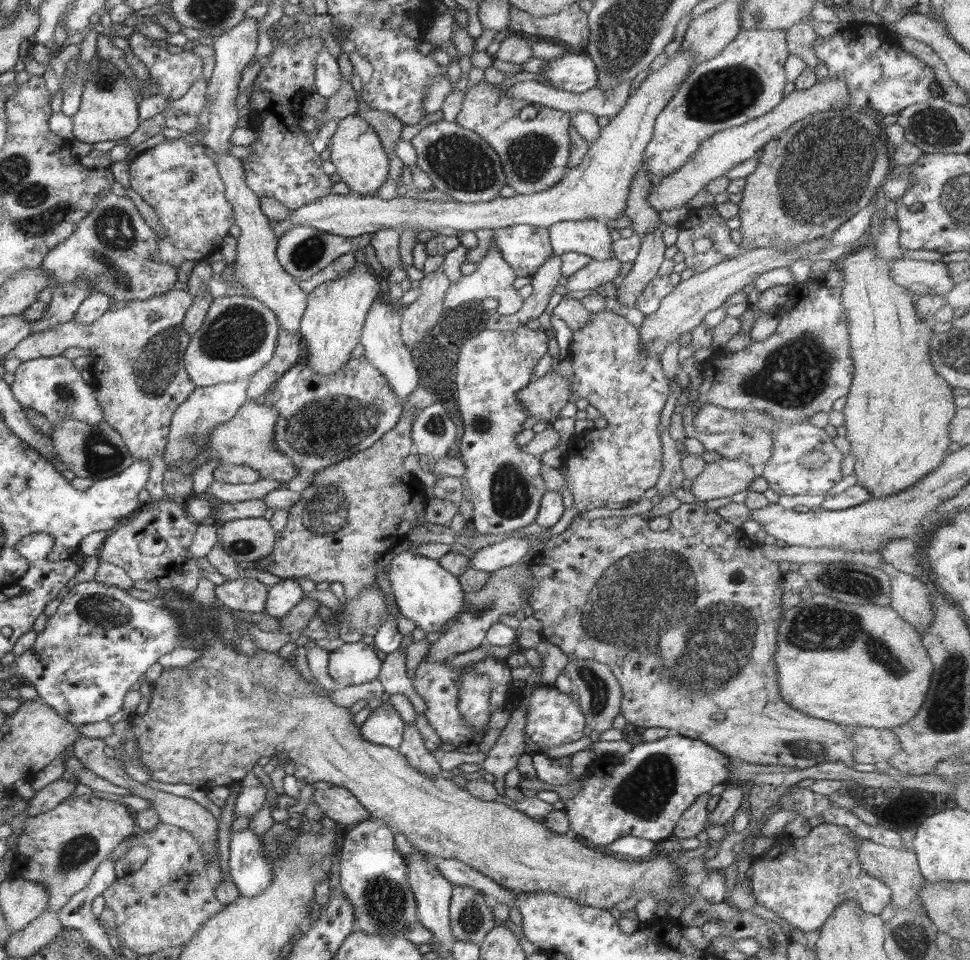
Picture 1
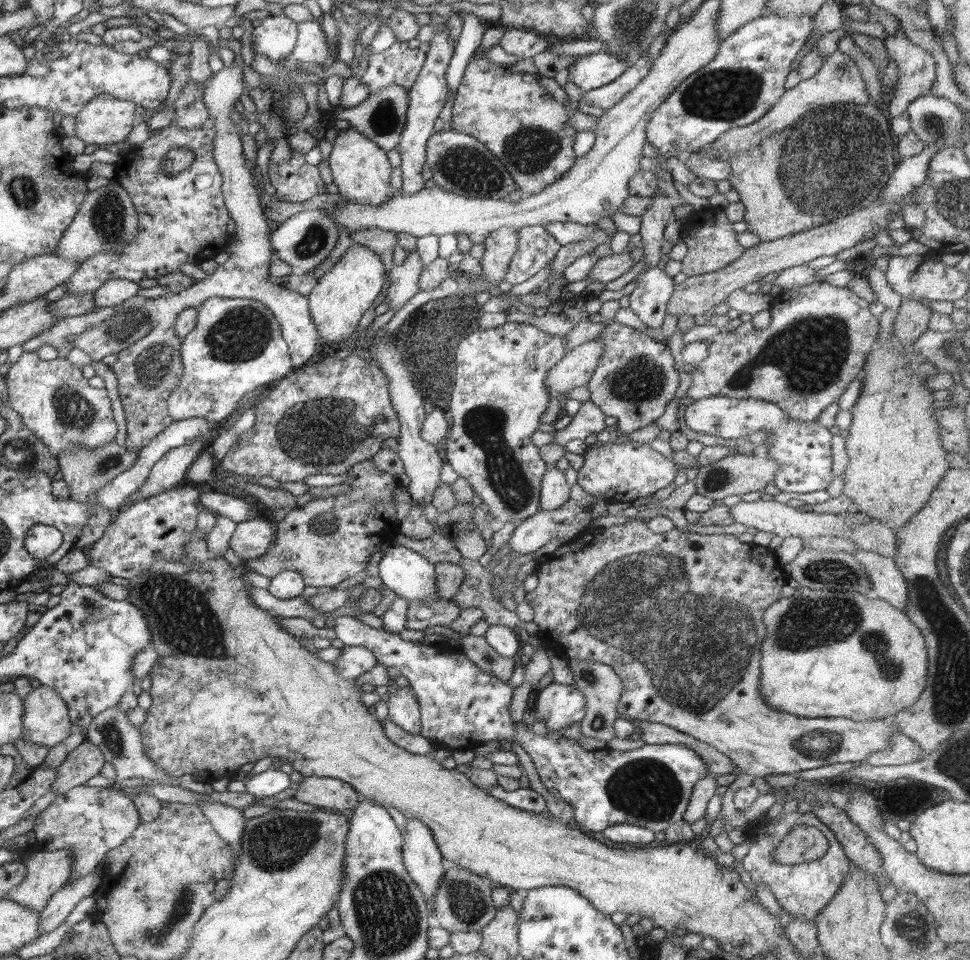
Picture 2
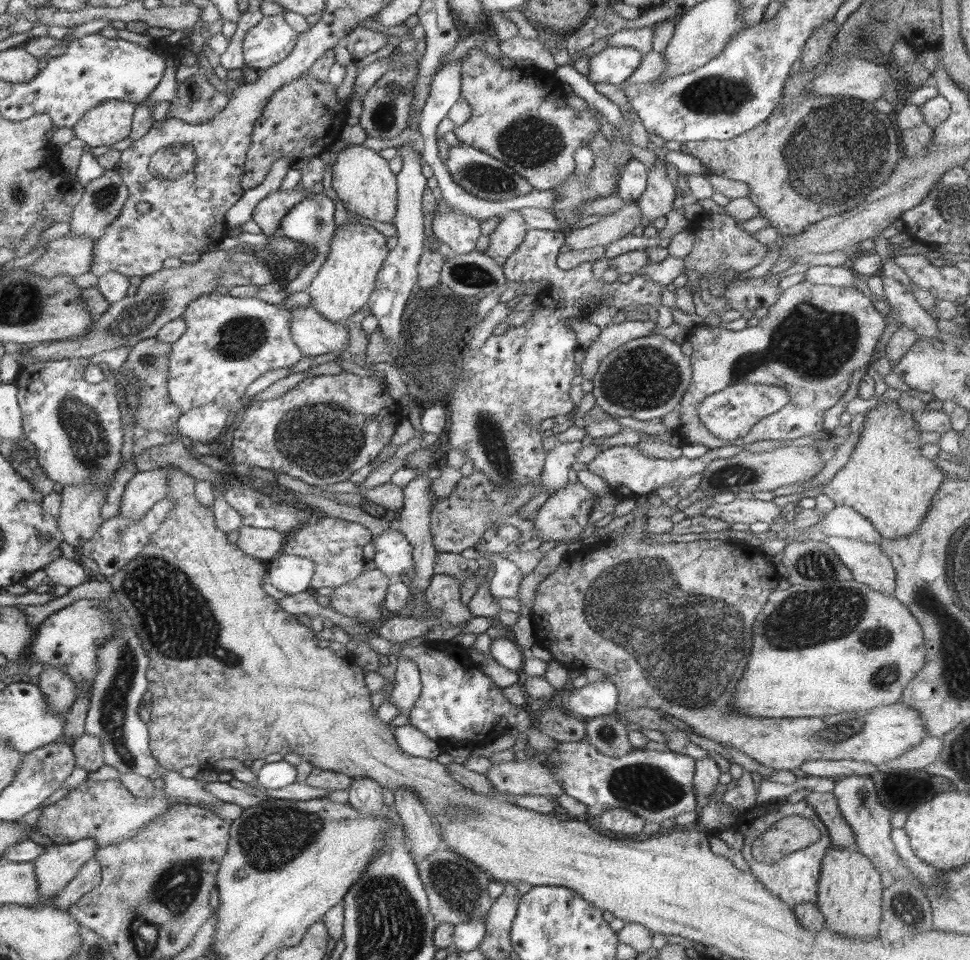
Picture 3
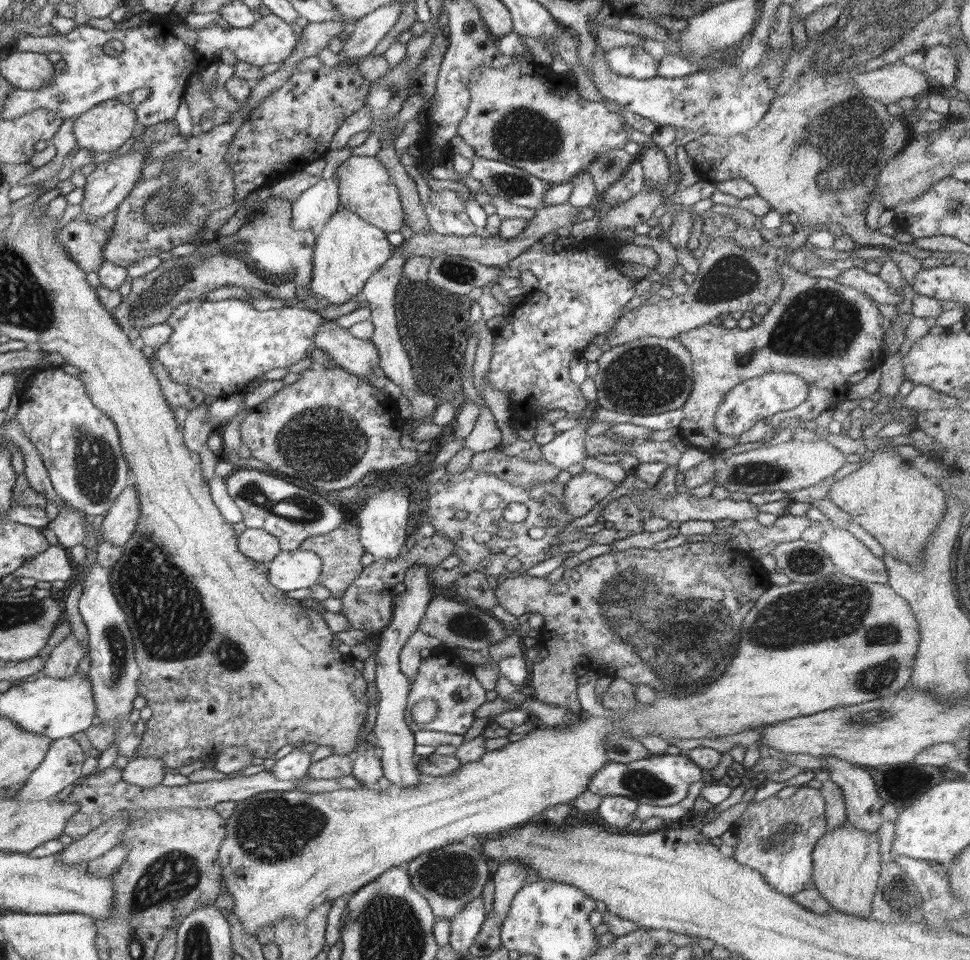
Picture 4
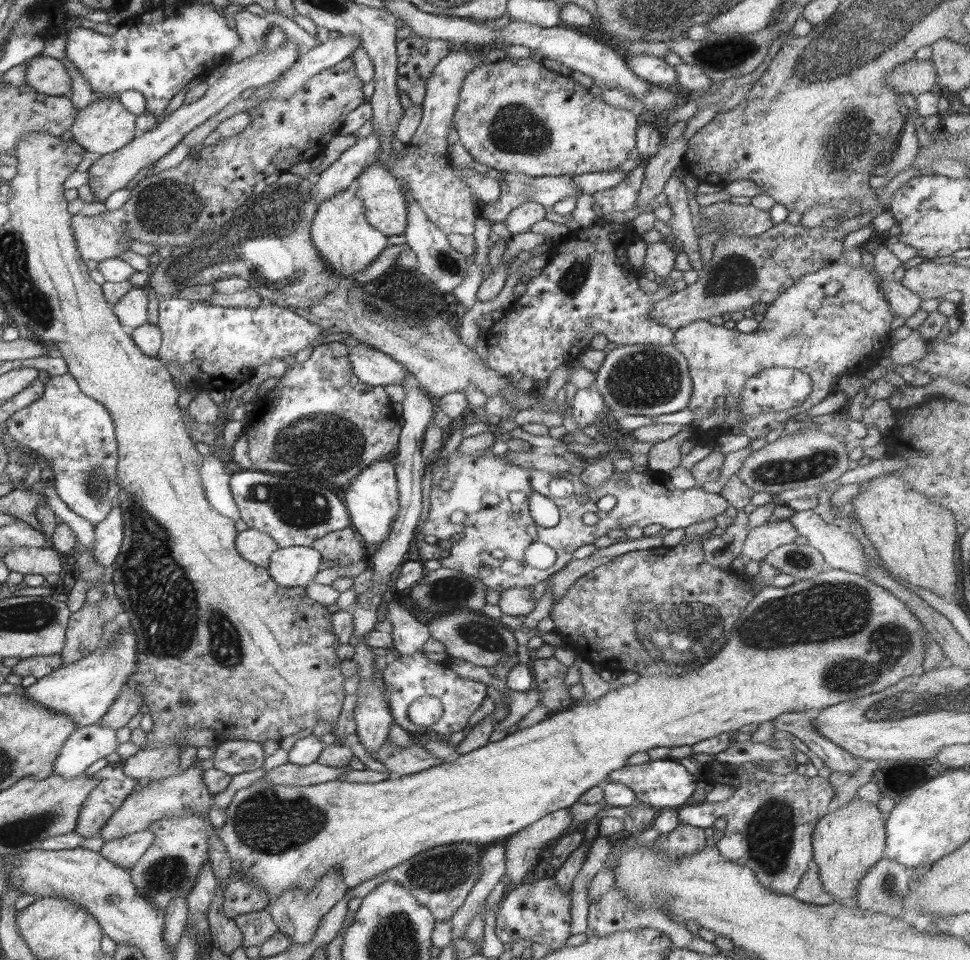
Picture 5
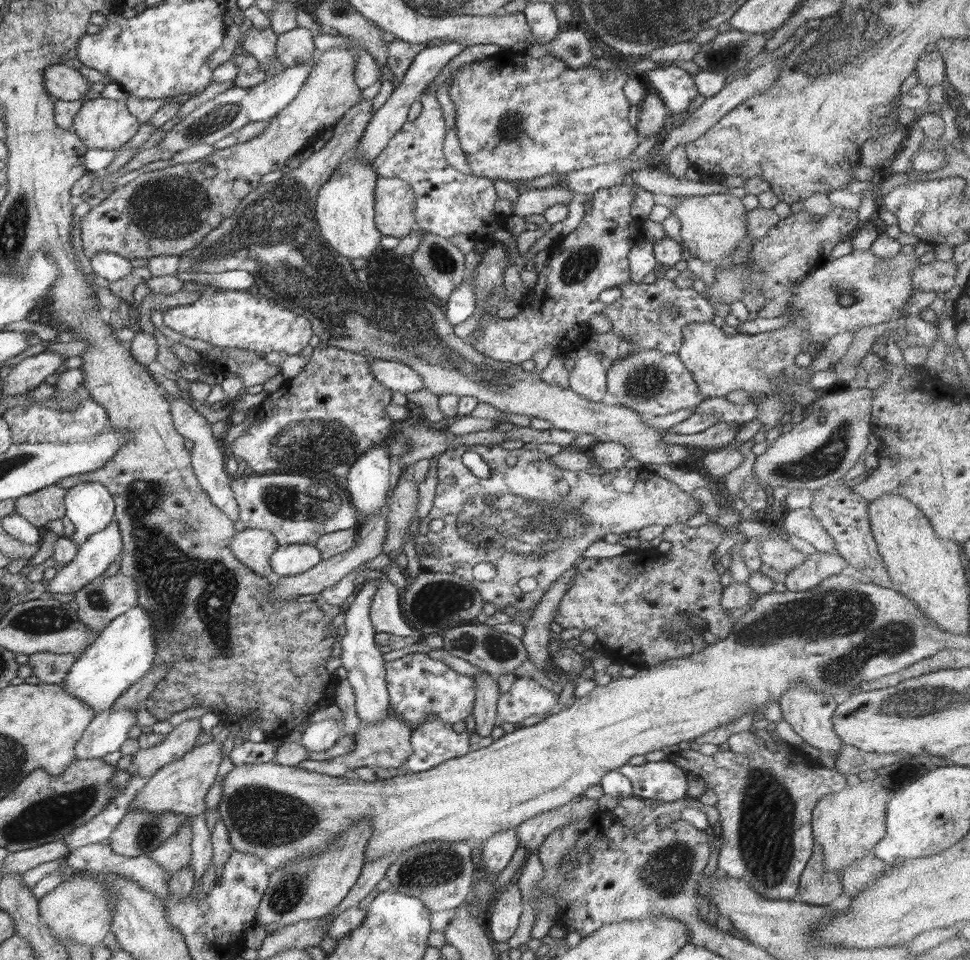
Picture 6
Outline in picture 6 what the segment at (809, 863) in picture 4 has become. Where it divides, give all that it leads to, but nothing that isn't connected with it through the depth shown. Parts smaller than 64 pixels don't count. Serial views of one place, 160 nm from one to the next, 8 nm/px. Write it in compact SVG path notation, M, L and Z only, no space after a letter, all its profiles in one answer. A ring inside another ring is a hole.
M776 732L772 733L772 738L777 745L777 752L770 752L765 745L750 755L732 754L725 747L718 750L714 756L704 756L699 751L689 749L672 754L667 759L687 772L698 774L706 783L706 791L713 790L719 798L715 804L716 810L720 812L719 824L722 828L718 871L728 877L749 882L763 897L794 901L799 900L799 878L816 847L812 831L814 807L821 798L833 792L840 792L847 784L846 777L835 768L813 768L808 764L806 756L798 756L796 748L799 746L787 744L787 748L784 747ZM792 756L804 760L794 762Z

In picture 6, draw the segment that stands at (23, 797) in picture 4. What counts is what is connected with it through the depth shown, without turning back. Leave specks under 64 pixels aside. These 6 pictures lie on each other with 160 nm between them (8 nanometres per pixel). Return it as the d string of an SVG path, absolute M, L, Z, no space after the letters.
M112 709L98 713L76 744L76 759L102 759L107 754L120 751L128 738L127 733L137 724L139 709Z

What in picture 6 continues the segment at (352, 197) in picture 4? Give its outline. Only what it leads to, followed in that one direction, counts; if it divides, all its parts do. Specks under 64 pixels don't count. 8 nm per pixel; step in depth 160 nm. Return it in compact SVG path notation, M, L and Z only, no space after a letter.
M379 176L375 186L375 224L383 236L402 239L420 229L412 187L399 178Z

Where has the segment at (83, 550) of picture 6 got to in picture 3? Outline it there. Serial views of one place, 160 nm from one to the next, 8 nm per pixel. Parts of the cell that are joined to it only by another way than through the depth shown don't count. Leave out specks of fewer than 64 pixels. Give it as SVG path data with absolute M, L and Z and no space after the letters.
M164 467L151 471L138 471L126 484L120 505L120 516L138 520L151 506L167 495L168 478Z

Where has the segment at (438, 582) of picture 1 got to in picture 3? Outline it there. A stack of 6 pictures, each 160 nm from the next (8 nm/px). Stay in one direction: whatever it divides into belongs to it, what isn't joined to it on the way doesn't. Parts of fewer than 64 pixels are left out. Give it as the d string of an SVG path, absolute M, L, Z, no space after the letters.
M391 521L391 528L385 530L380 536L373 536L372 542L376 545L373 558L376 568L379 568L391 583L407 580L414 575L413 546L400 534L394 521Z

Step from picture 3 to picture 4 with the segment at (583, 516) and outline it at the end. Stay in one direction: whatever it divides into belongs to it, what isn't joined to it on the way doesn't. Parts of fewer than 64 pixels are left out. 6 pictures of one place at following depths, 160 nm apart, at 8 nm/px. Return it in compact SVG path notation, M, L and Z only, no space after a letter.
M578 473L566 482L561 502L566 504L565 510L572 518L580 518L586 516L600 500L604 500L616 488L612 480L600 478L594 473Z

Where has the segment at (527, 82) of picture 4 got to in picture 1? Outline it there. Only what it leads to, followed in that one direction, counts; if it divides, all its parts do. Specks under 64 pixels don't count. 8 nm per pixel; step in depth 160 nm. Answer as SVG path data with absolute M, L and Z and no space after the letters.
M482 81L466 93L462 108L455 121L480 135L497 152L501 165L504 167L505 179L508 186L512 186L518 194L532 194L543 192L552 188L567 172L568 158L570 154L570 135L568 130L571 126L571 113L562 112L555 108L534 103L537 115L534 119L522 120L520 110L526 108L532 102L527 100L516 100L507 94L507 90L497 89L497 85L492 85Z

